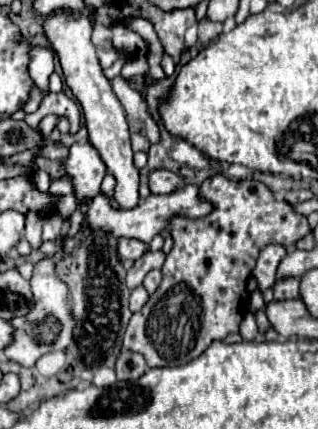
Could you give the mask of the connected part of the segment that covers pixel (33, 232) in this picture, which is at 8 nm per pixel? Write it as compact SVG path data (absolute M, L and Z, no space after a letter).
M29 212L25 215L25 237L34 250L42 243L42 217Z

